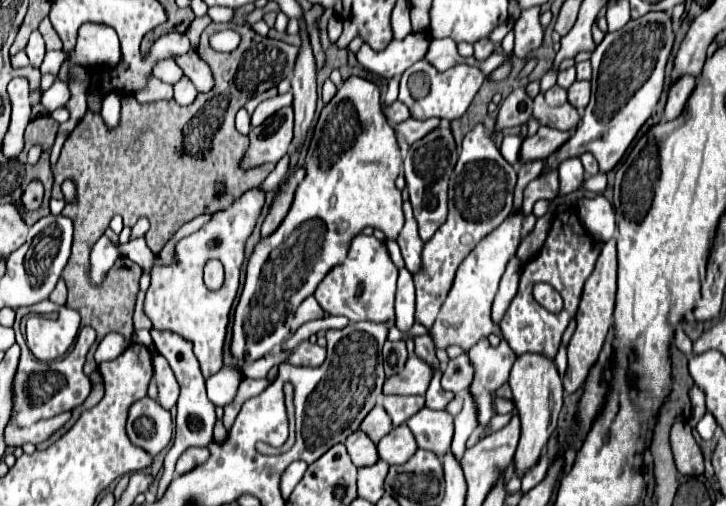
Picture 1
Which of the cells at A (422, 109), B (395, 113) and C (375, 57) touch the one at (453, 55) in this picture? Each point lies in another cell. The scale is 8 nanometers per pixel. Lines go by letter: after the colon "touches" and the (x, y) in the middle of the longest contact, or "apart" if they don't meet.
A: touches (441, 70)
B: apart
C: touches (428, 49)

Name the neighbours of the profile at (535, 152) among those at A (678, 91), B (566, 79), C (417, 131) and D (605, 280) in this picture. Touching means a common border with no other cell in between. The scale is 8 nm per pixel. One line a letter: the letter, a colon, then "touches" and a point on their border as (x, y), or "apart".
A: apart
B: apart
C: apart
D: apart

